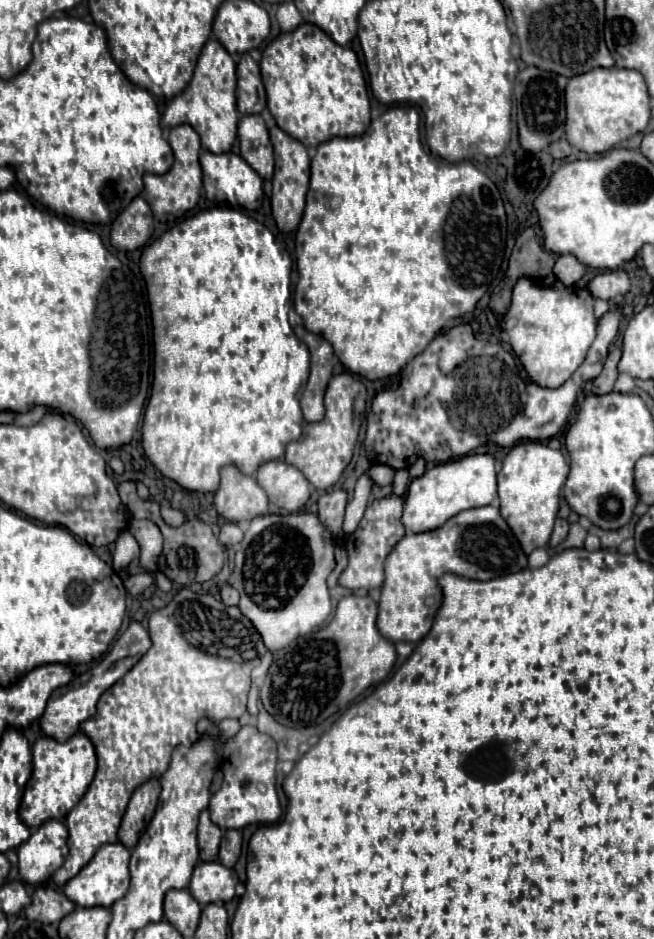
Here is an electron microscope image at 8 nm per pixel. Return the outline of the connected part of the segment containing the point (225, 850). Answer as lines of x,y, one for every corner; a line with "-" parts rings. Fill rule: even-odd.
228,830
222,838
218,860
224,862
224,866
232,868
240,856
240,848
242,848
242,834
238,830

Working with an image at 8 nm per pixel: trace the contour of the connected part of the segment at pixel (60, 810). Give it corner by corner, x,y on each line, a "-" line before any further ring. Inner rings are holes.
74,734
64,744
52,738
38,738
32,746
32,776
26,782
22,800
20,800
20,820
28,828
38,828
46,820
60,820
68,816
68,812
80,802
84,792
88,790
96,772
96,752
92,742
82,734

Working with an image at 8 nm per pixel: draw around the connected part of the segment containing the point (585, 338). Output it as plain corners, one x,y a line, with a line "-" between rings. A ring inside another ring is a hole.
520,278
512,290
508,316
516,318
516,326
508,330
512,348
530,380
542,388
562,386
584,362
586,352
596,338
594,298
588,290
578,286
558,292
552,288
538,288
530,284
530,280

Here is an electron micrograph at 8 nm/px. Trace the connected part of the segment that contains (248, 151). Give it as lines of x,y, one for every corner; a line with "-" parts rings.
246,114
238,122
238,142
242,158
266,180
274,172
274,152
268,138
268,128
260,114

